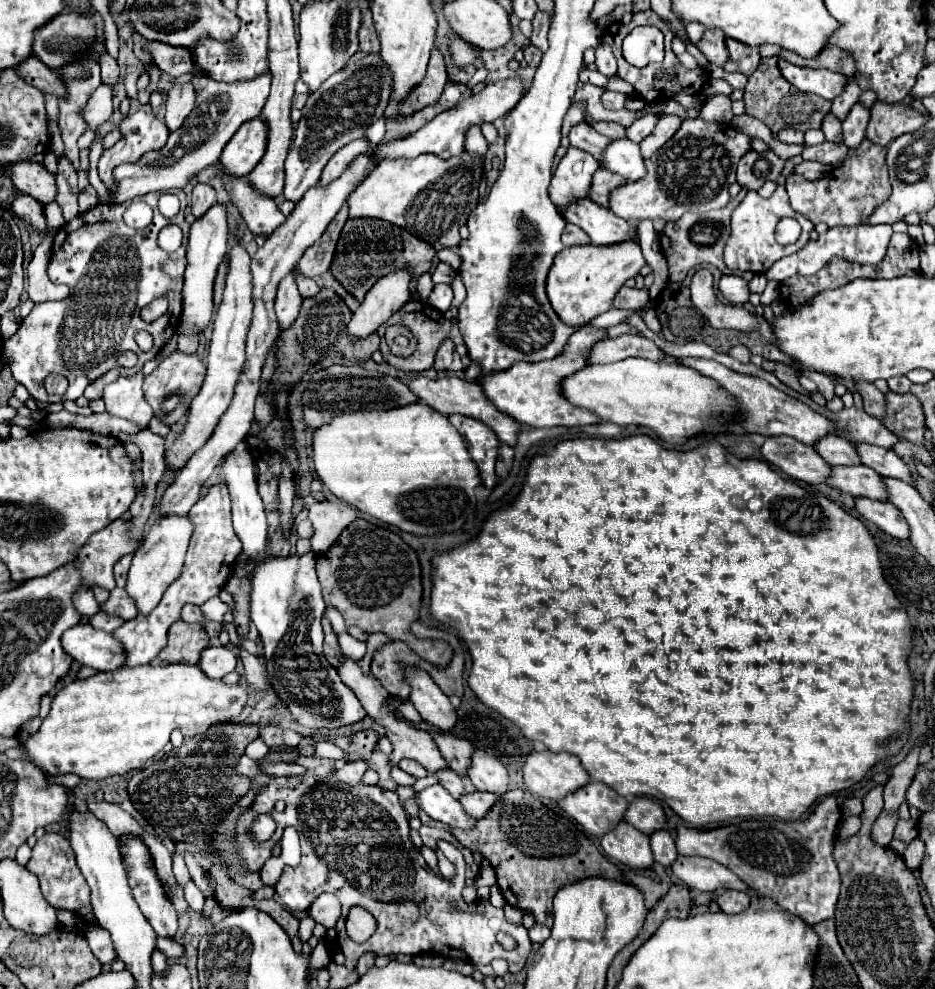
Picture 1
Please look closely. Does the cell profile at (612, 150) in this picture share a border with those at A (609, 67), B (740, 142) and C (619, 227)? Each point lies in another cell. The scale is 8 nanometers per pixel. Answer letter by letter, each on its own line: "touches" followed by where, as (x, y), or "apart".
A: apart
B: touches (642, 175)
C: apart

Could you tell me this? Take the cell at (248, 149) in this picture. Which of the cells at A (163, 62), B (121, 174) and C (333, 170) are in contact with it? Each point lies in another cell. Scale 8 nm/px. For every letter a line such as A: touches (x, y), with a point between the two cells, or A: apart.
A: apart
B: touches (233, 135)
C: apart

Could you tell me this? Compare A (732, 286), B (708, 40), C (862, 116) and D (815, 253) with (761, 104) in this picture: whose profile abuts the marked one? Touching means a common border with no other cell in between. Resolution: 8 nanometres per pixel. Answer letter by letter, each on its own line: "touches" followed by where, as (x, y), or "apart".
A: apart
B: apart
C: apart
D: apart

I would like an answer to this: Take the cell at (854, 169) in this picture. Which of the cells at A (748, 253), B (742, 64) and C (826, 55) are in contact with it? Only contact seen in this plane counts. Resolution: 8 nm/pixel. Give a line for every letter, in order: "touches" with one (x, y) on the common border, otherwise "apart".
A: touches (794, 209)
B: apart
C: apart

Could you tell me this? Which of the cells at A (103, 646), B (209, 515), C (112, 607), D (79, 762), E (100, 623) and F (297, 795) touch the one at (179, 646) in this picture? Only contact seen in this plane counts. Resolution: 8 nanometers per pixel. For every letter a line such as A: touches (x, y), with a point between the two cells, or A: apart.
A: apart
B: touches (166, 636)
C: apart
D: touches (180, 663)
E: apart
F: apart

